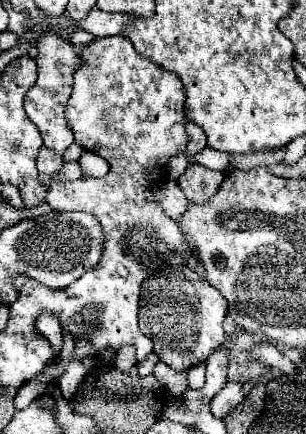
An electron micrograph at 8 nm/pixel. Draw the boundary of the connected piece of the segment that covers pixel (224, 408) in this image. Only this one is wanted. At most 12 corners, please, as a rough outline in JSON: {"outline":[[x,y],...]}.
{"outline":[[240,382],[226,384],[210,402],[212,416],[224,418],[244,400]]}

